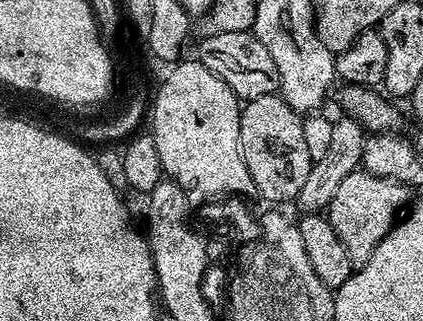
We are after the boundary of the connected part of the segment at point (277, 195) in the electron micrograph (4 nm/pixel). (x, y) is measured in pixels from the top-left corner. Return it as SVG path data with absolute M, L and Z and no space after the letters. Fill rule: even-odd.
M278 94L247 100L241 110L240 146L255 193L266 200L275 200L278 206L285 200L293 201L304 187L312 163L304 143L303 117Z

